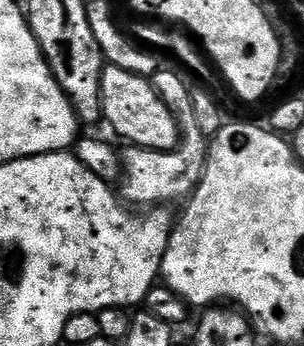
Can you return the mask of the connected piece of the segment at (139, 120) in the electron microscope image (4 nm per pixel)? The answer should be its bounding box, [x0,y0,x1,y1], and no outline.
[102,64,180,150]

